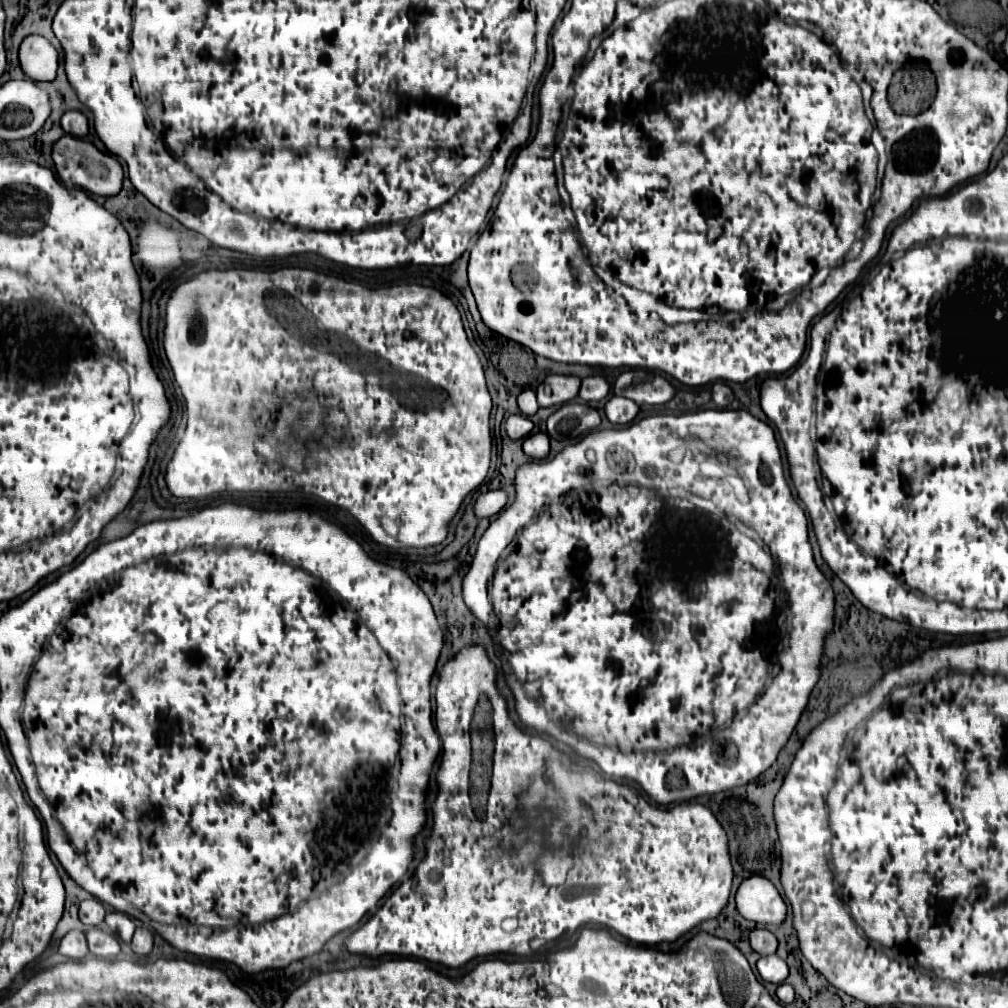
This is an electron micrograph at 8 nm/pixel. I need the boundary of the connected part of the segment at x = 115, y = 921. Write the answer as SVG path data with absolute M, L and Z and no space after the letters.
M109 912L105 916L105 924L111 928L111 932L115 932L123 942L131 942L133 932L135 932L135 922L121 912Z

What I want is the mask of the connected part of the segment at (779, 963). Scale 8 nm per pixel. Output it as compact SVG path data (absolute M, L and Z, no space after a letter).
M777 954L759 958L757 970L759 970L759 976L761 976L765 982L775 982L775 984L781 984L781 982L787 978L787 974L789 974L787 964L785 964Z

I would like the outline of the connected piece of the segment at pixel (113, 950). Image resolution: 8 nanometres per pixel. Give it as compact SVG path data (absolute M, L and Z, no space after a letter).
M101 928L87 930L87 944L89 944L89 952L97 958L115 958L121 950L117 938Z

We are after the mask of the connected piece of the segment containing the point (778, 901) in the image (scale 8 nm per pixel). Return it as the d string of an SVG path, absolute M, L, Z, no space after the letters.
M759 874L749 876L739 884L735 902L739 914L757 924L781 924L787 916L787 904L779 890Z

